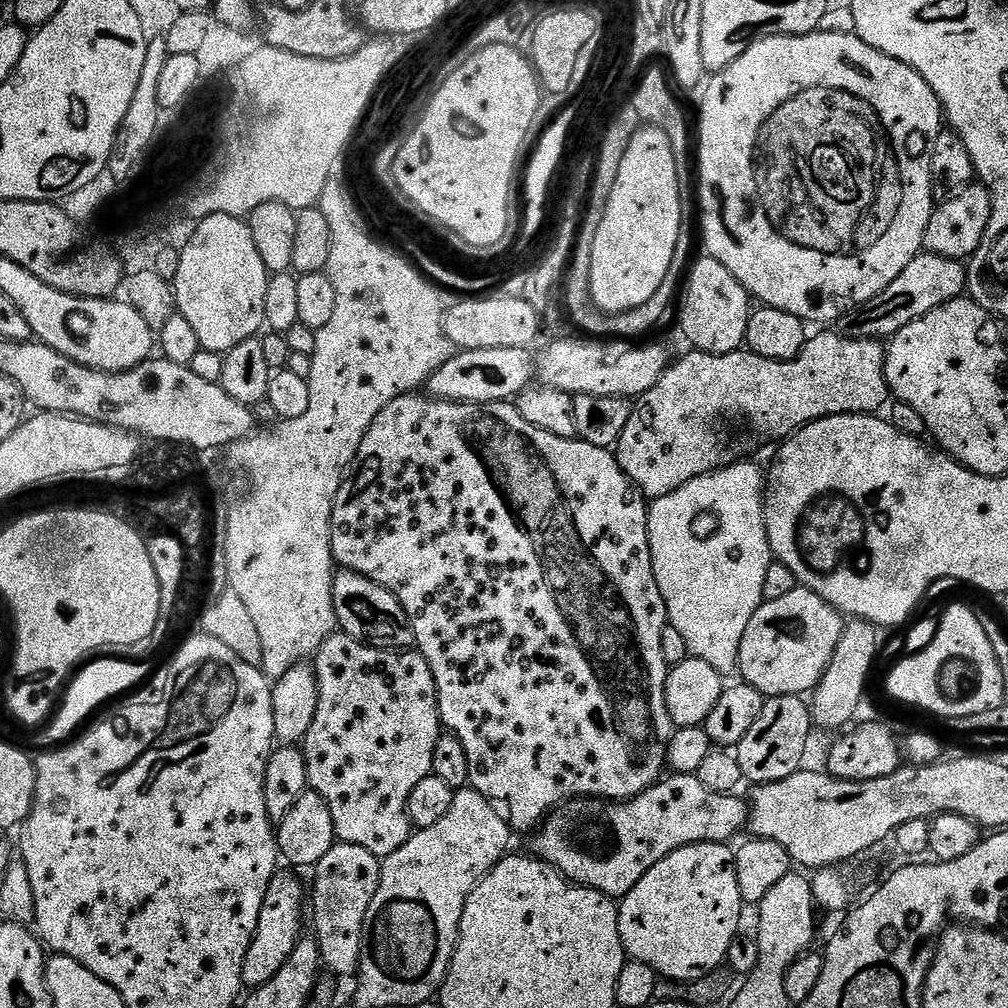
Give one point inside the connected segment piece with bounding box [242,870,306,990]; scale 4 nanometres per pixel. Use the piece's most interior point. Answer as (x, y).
(278, 932)

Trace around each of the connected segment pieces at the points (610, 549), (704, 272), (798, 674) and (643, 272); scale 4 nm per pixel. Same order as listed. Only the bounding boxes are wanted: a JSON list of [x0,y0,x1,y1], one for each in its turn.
[[332,394,674,834],[678,254,750,356],[738,586,845,696],[590,126,682,314]]

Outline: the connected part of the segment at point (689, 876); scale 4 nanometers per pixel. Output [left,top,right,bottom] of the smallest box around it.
[618,844,742,982]

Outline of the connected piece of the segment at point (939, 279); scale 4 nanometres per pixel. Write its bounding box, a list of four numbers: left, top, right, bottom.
[834,250,968,340]

